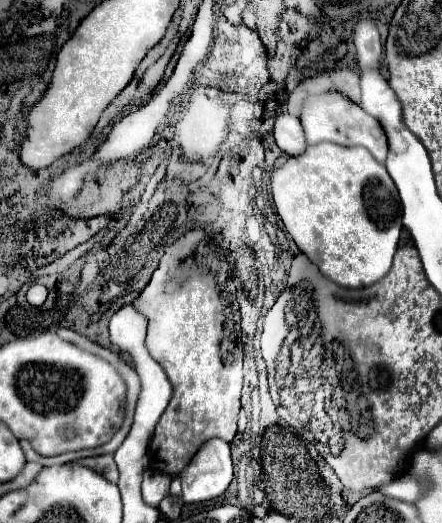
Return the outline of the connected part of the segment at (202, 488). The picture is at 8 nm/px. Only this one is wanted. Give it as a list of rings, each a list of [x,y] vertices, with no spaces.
[[[209,439],[181,471],[183,501],[203,503],[223,495],[233,479],[233,465],[229,443],[223,439]]]

